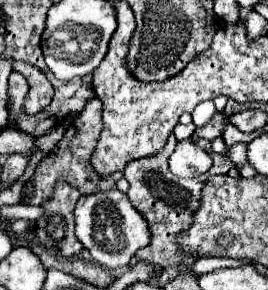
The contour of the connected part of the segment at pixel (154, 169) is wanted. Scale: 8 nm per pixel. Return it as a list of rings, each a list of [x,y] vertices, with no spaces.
[[[172,134],[168,138],[168,146],[164,146],[164,152],[158,152],[154,156],[148,158],[140,158],[140,160],[132,160],[126,164],[124,168],[124,178],[130,182],[130,190],[128,190],[128,198],[132,202],[132,206],[146,218],[148,222],[148,230],[150,230],[150,244],[144,250],[136,252],[136,258],[146,260],[154,266],[160,268],[168,268],[174,264],[192,264],[198,256],[188,256],[188,254],[180,254],[176,248],[176,234],[186,230],[192,224],[192,212],[198,206],[200,200],[200,190],[206,184],[206,180],[210,178],[210,174],[226,174],[234,164],[220,154],[212,152],[212,168],[208,174],[184,180],[178,178],[170,172],[168,168],[168,156],[174,152],[176,148],[176,136]]]

